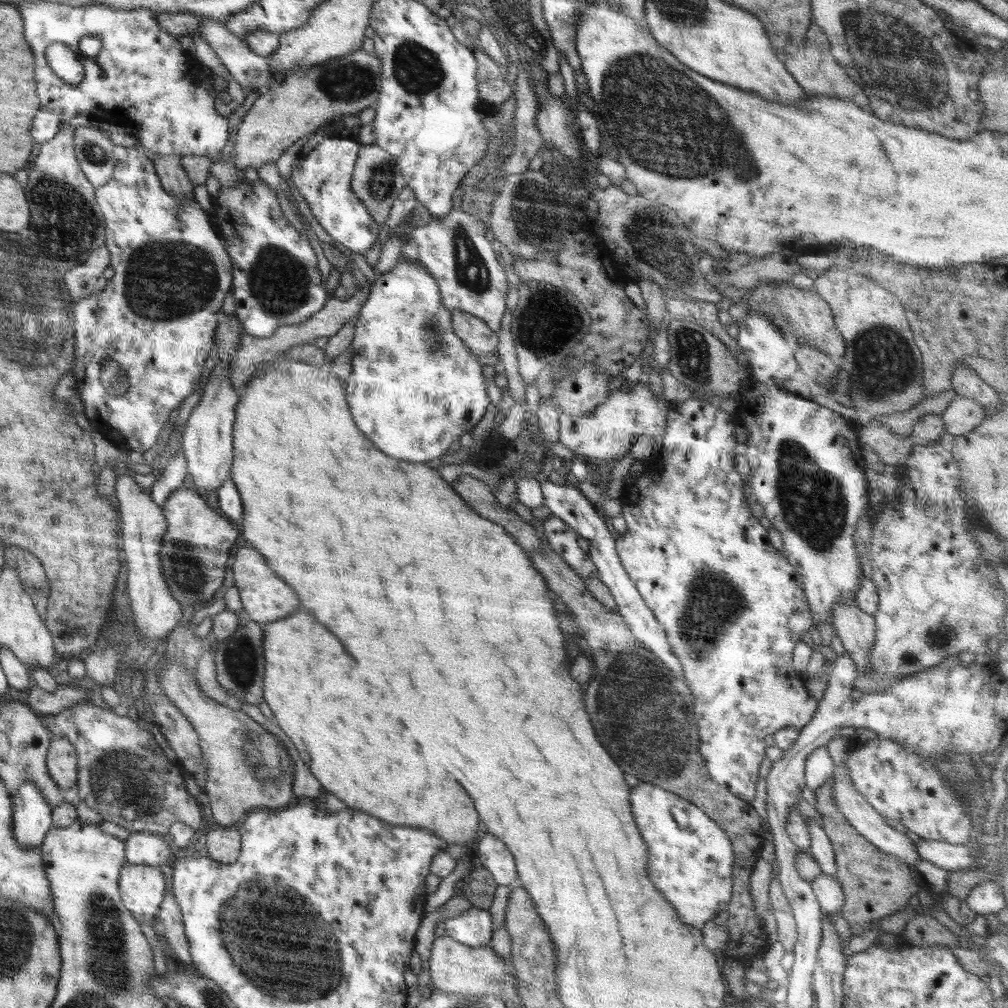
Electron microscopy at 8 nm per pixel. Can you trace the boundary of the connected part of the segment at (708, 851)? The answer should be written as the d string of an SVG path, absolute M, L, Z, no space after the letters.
M638 784L630 789L630 809L648 849L648 878L674 907L682 924L701 929L721 911L727 911L732 896L732 869L734 851L732 843L721 826L702 809L653 784Z

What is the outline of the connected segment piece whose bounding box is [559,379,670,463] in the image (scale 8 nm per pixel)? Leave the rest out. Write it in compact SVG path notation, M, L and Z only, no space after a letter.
M641 379L630 391L611 391L607 400L586 416L560 414L560 444L573 450L576 455L585 455L598 463L622 459L638 435L664 435L666 419L670 412L668 403L666 400L657 399L648 384Z

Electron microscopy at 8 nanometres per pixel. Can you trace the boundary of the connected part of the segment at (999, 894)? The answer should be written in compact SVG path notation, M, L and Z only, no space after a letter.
M990 880L976 885L965 901L967 907L980 919L986 914L997 914L1006 906L1006 897L1002 889Z

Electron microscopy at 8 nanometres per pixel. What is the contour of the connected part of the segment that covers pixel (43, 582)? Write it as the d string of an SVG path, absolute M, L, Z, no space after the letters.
M16 546L5 548L4 556L4 565L16 570L23 589L30 596L41 619L45 621L47 601L53 592L40 560L34 554Z

